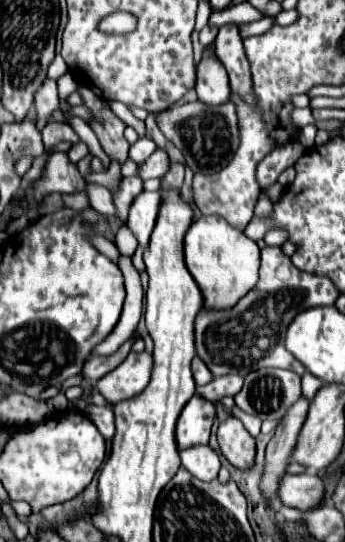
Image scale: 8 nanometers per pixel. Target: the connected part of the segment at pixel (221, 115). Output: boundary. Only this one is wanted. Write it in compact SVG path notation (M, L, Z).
M187 102L173 106L157 114L157 124L161 132L185 154L185 162L193 172L213 174L229 164L229 158L237 150L237 114L233 102L223 106L207 106L197 102Z

